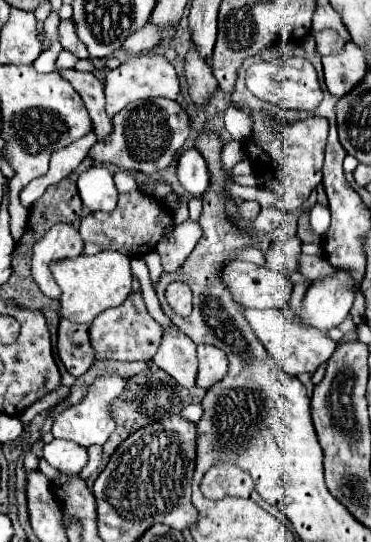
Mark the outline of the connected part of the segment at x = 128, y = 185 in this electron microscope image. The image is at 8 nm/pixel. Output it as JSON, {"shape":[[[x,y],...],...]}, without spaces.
{"shape":[[[116,172],[116,174],[114,174],[114,182],[116,182],[118,192],[122,192],[122,194],[132,192],[132,190],[136,190],[136,188],[138,188],[138,184],[136,184],[134,176],[132,176],[132,174],[128,174],[128,172]]]}

